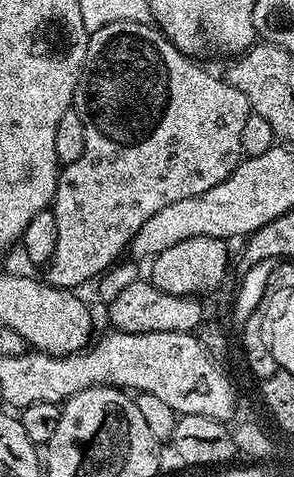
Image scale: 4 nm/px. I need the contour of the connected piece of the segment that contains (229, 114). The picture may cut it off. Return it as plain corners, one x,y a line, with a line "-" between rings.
112,22
112,26
104,26
90,33
88,50
82,63
82,77
78,80
76,93
76,107
84,122
84,154
80,154
76,162
65,165
58,174
58,189
52,205
56,218
56,250
44,268
46,283
57,288
81,289
81,284
96,279
105,268
113,266
114,259
129,249
136,230
140,230
140,226
144,226
144,222
148,222
148,218
152,218
156,210
164,210
164,206
172,206
172,202
180,202
180,198
196,198
212,190
212,186
220,186
220,182
224,182
224,178
228,178
232,170
236,170
236,166
242,163
244,153
240,134
244,134
244,122
248,122
252,114
248,98
244,98
244,94
240,94
240,90
236,90
236,86
229,84
221,75
213,76
212,73
205,72
194,60
197,59
179,50
157,27
150,24

